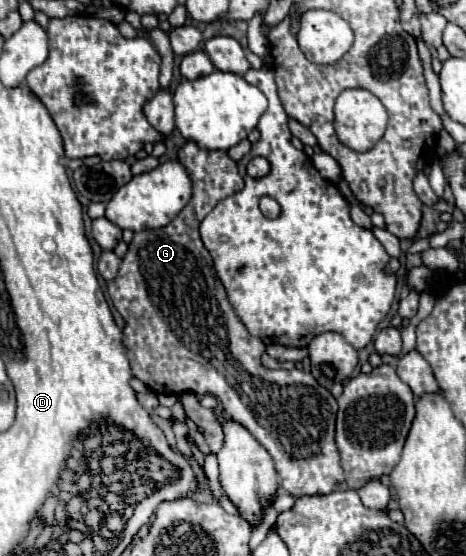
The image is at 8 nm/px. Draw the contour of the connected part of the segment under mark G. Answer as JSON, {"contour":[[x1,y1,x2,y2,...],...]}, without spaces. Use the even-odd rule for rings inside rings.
{"contour":[[185,142,185,146,177,154,177,160,183,164,191,178,193,196,189,204,167,226,159,230,135,232,117,278,107,284,111,302,125,320,123,344,127,348,131,372,143,384,153,388,151,392,155,394,213,394,223,404,225,412,243,428,247,428,255,436,255,440,267,448,267,452,275,460,279,484,289,494,293,494,295,498,331,494,339,490,345,482,339,464,339,450,335,446,337,400,327,388,319,386,319,382,315,382,315,378,301,368,291,368,289,372,267,370,261,366,261,354,265,350,265,344,259,338,251,336,243,322,235,316,227,300,225,288,221,280,217,280,211,254,207,252,199,236,199,224,213,210,213,206,223,198,243,190,243,178,237,172,237,164,227,156,225,150,205,150,193,142]]}

